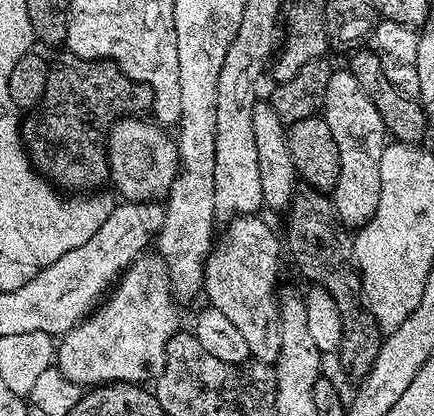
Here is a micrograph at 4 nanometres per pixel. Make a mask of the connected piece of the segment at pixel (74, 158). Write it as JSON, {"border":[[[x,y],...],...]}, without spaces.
{"border":[[[68,50],[62,52],[62,56],[52,57],[43,98],[24,117],[21,143],[34,168],[46,180],[62,189],[85,194],[100,189],[97,187],[109,180],[105,141],[113,123],[122,116],[148,113],[153,107],[153,91],[123,74],[111,60],[88,60]]]}

